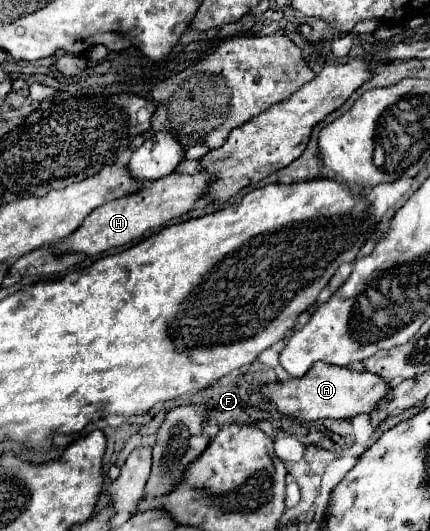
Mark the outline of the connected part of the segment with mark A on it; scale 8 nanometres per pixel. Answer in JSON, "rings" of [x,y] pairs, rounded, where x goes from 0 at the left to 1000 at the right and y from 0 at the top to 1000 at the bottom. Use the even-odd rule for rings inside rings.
{"rings":[[[735,682],[702,712],[670,712],[665,719],[619,723],[605,731],[605,742],[628,753],[647,768],[647,776],[693,791],[805,791],[823,787],[828,780],[865,776],[865,768],[874,768],[874,761],[902,742],[902,734],[902,723],[874,704]]]}

